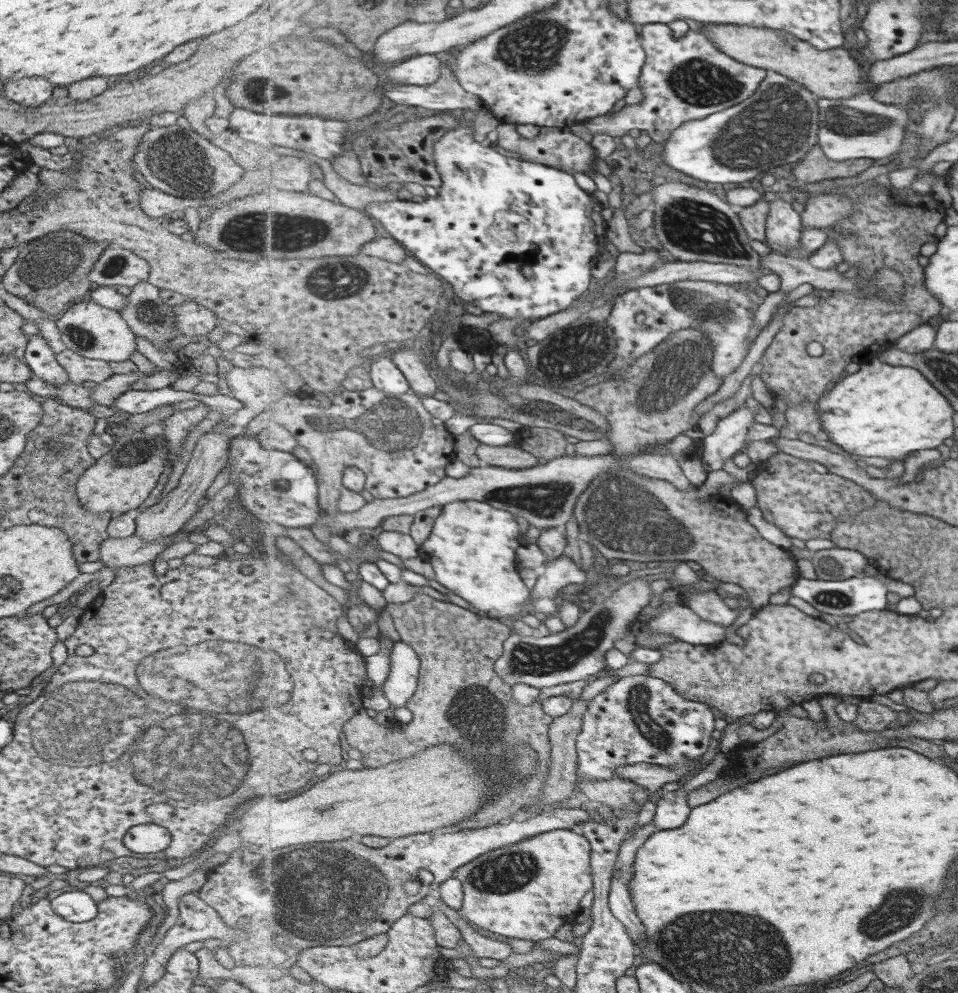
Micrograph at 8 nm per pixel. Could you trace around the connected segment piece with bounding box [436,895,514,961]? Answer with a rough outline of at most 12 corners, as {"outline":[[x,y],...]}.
{"outline":[[438,895],[436,908],[460,928],[478,958],[502,961],[514,954],[510,944],[483,936],[463,914]]}

